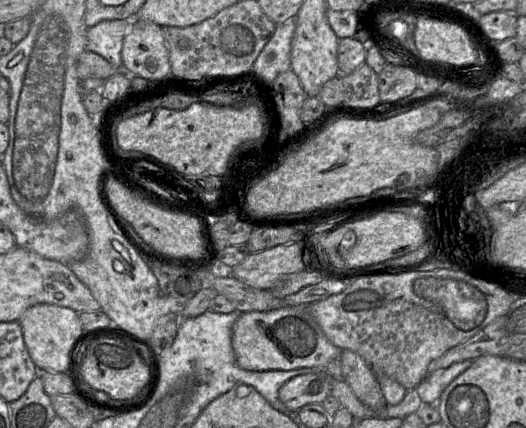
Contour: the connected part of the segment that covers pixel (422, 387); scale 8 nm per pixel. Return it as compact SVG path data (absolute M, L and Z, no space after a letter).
M467 359L439 369L427 376L416 387L417 393L424 404L435 405L443 390L461 373L468 369L474 360Z

